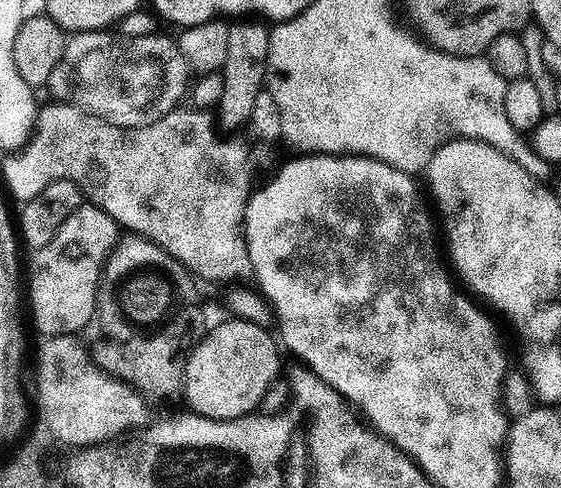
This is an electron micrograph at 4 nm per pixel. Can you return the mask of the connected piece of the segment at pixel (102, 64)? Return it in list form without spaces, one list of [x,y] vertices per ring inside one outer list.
[[[110,30],[75,32],[52,73],[57,99],[121,128],[151,124],[183,103],[192,80],[177,43],[161,34],[123,36]]]

